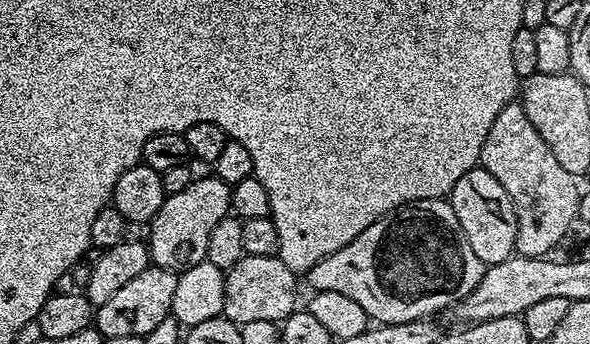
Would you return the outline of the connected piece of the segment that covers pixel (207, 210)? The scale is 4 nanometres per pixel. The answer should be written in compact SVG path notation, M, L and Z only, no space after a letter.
M214 174L193 178L186 190L178 194L165 195L161 209L151 223L147 225L148 254L151 263L174 273L182 273L198 263L207 261L206 242L210 242L210 233L222 218L229 215L232 206L232 190L229 184L222 182Z

